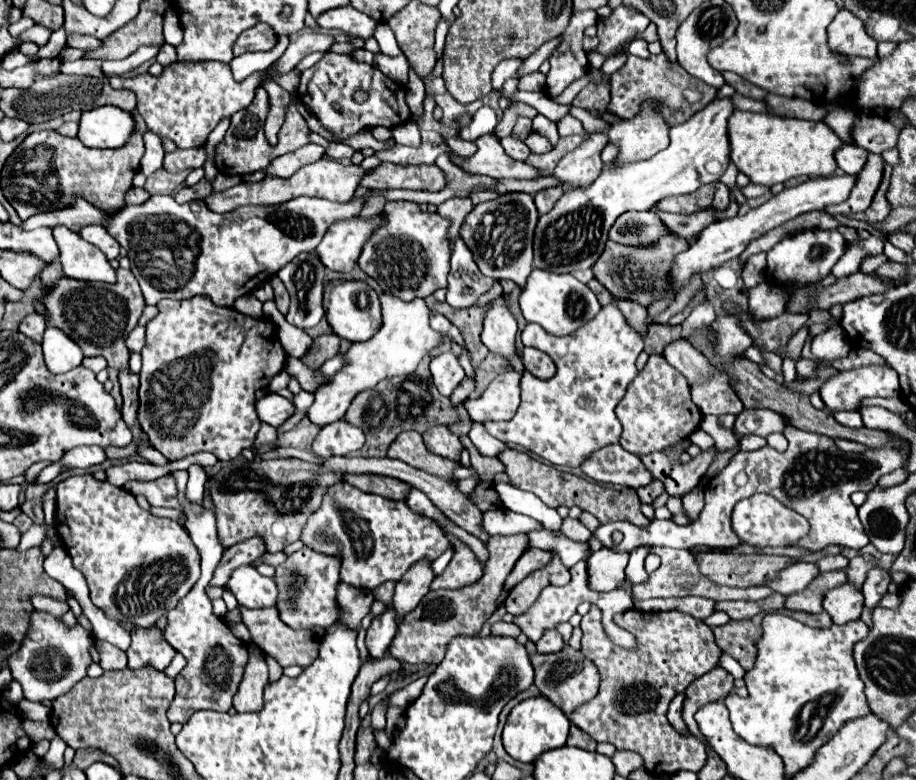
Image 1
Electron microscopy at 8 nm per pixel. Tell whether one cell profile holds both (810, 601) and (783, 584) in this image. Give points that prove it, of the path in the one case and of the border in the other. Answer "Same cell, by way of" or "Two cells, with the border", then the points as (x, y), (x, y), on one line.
Two cells, with the border (785, 596), (791, 595), (795, 592), (803, 591), (812, 581), (814, 581), (814, 579), (816, 579), (816, 577), (820, 576), (821, 572)

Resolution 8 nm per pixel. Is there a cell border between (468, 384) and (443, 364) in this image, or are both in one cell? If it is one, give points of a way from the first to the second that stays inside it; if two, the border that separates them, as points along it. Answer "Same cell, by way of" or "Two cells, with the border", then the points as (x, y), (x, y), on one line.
Two cells, with the border (449, 398), (451, 397), (452, 391), (454, 391), (454, 389), (462, 382), (462, 379), (464, 379), (465, 376)

